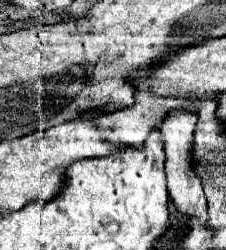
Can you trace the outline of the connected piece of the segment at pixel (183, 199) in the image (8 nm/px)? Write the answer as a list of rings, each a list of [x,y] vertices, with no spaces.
[[[183,110],[173,112],[161,124],[163,146],[165,146],[165,176],[167,176],[169,196],[173,198],[177,210],[187,214],[187,216],[195,216],[201,226],[207,226],[207,222],[209,222],[207,202],[205,202],[205,194],[203,194],[203,188],[201,188],[201,180],[197,178],[193,162],[191,162],[191,140],[193,140],[195,124],[197,124],[197,116],[189,114],[189,112],[183,112]]]

